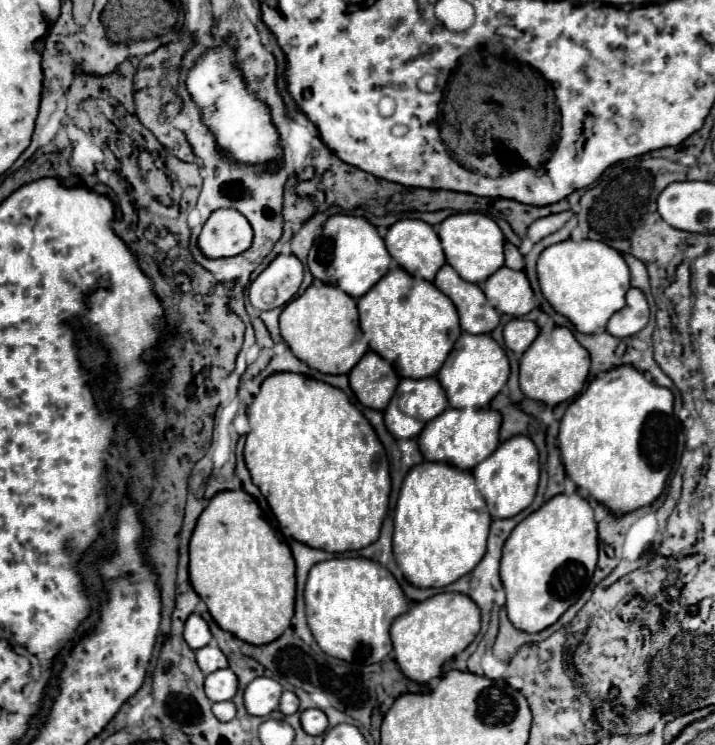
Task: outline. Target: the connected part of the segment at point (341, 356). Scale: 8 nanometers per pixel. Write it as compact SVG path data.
M311 285L303 295L285 305L279 317L279 329L297 359L327 375L347 375L369 351L369 343L365 343L359 329L355 299L331 285Z

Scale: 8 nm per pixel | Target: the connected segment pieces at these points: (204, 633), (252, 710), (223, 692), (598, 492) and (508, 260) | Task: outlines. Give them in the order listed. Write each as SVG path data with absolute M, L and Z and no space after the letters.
M193 613L193 615L189 615L189 619L185 621L183 637L185 637L187 645L195 651L195 649L205 647L205 645L211 641L211 631L209 631L207 623L205 623L199 615Z
M257 677L245 689L245 709L249 715L265 717L279 707L279 697L283 689L275 679Z
M229 667L205 675L205 695L211 701L229 701L233 699L235 693L237 693L237 677Z
M621 365L607 371L567 407L559 427L559 449L567 477L595 501L603 503L613 515L621 517L641 507L649 507L665 489L665 481L675 463L675 441L671 439L673 393L643 377L631 365Z
M505 243L505 267L521 271L523 269L523 255L513 243Z

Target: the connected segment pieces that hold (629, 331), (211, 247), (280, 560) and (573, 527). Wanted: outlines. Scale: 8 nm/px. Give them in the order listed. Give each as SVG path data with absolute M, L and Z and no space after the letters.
M629 289L627 291L627 305L617 311L609 323L607 323L607 333L613 337L631 337L639 333L649 321L649 305L645 295L639 289Z
M237 209L211 213L199 235L199 247L207 257L233 257L251 247L253 229Z
M221 491L201 513L189 545L189 579L215 623L245 643L267 645L291 625L293 555L245 491Z
M555 495L523 519L505 541L501 581L507 595L507 617L515 629L539 633L553 625L589 587L597 565L597 523L581 495Z

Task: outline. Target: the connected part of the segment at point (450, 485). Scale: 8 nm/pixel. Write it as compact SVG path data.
M423 461L409 471L399 493L393 533L395 561L413 587L451 585L483 559L491 521L471 471Z

